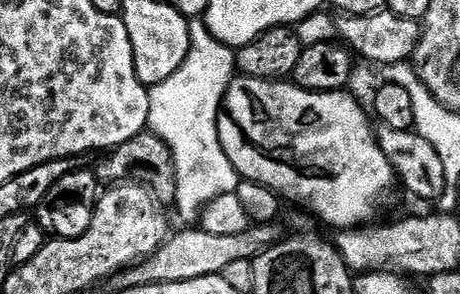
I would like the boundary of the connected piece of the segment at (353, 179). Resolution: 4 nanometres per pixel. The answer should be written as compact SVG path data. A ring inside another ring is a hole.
M235 77L229 88L226 90L226 101L224 109L218 116L218 131L220 132L220 144L224 148L224 152L228 156L228 160L232 160L232 164L238 170L239 175L245 181L259 182L268 188L272 188L287 203L299 202L302 206L307 206L314 214L319 214L328 225L334 226L335 231L352 230L363 224L369 223L370 218L378 210L377 198L382 198L386 194L386 189L396 182L396 173L388 156L384 154L380 144L375 127L372 125L371 115L350 95L350 92L316 92L315 90L305 90L299 86L295 86L290 80L260 80L259 78L243 78Z

